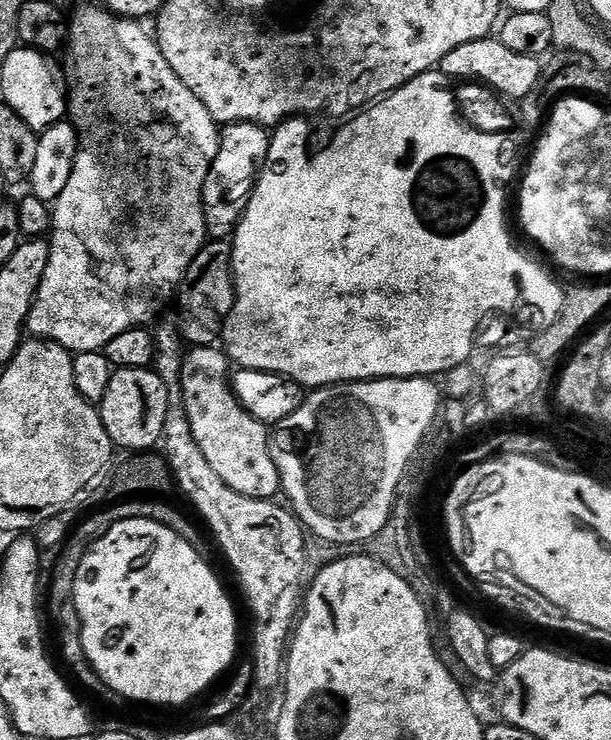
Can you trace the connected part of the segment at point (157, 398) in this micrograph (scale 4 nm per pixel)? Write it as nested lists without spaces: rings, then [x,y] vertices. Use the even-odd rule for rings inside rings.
[[[118,368],[106,386],[106,394],[98,401],[104,429],[117,449],[129,448],[132,454],[155,449],[161,443],[168,413],[167,388],[152,368]]]

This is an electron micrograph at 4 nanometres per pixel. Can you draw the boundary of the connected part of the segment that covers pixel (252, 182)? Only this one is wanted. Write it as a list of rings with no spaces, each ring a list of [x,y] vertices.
[[[246,122],[223,125],[218,154],[204,187],[204,217],[208,220],[209,237],[228,238],[235,233],[244,216],[244,207],[256,189],[256,180],[264,169],[269,150],[270,132],[265,125]]]

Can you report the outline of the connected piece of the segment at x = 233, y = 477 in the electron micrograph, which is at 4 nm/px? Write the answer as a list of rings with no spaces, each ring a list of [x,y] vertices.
[[[192,346],[183,353],[181,386],[190,430],[194,434],[194,442],[198,442],[202,454],[206,454],[206,462],[214,466],[214,474],[218,474],[230,490],[238,490],[238,494],[246,494],[250,498],[272,500],[281,487],[272,457],[269,429],[240,405],[240,399],[232,390],[228,368],[230,361],[219,347]]]

